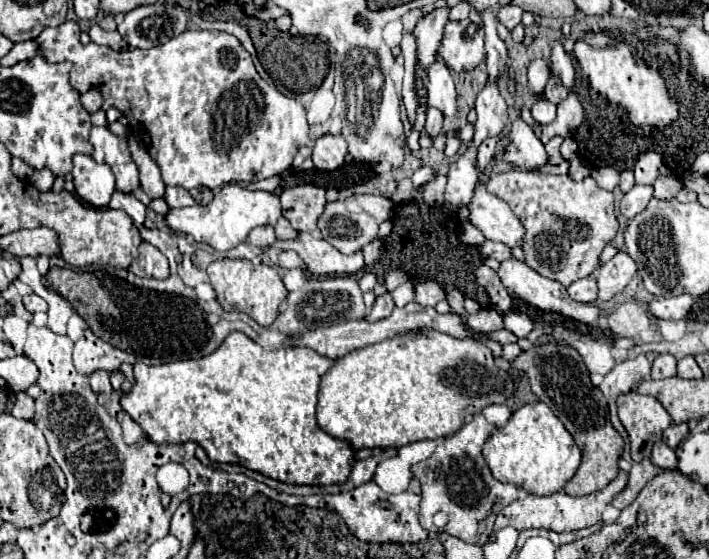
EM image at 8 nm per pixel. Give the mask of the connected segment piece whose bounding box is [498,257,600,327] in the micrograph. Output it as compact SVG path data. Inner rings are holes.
M510 257L508 261L502 261L502 263L500 263L500 267L498 267L498 277L500 277L500 281L504 283L504 287L506 287L512 295L516 295L518 299L522 299L522 301L526 301L526 303L530 303L530 305L534 305L534 307L540 307L542 311L558 311L558 313L562 313L562 315L566 315L566 317L572 317L572 319L576 319L576 321L582 321L582 323L586 323L586 325L594 325L594 327L596 327L596 319L598 319L598 315L600 315L600 309L598 309L598 307L572 301L572 299L568 297L568 293L566 293L566 287L562 287L560 283L556 283L556 281L552 281L552 279L546 279L546 277L538 275L538 273L532 271L526 263L522 263L522 261Z

